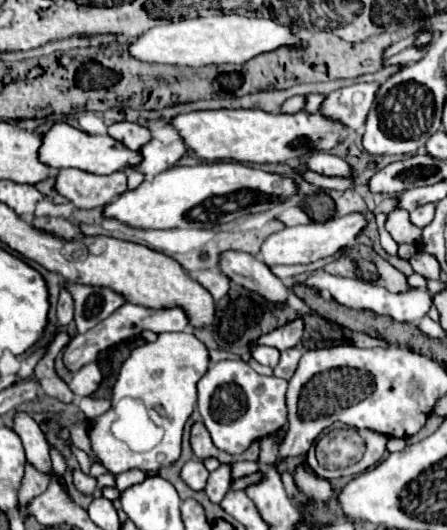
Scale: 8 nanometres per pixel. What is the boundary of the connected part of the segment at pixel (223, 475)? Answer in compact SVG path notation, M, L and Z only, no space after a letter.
M222 464L218 470L210 474L206 484L206 494L214 504L220 504L228 490L230 490L230 466Z

